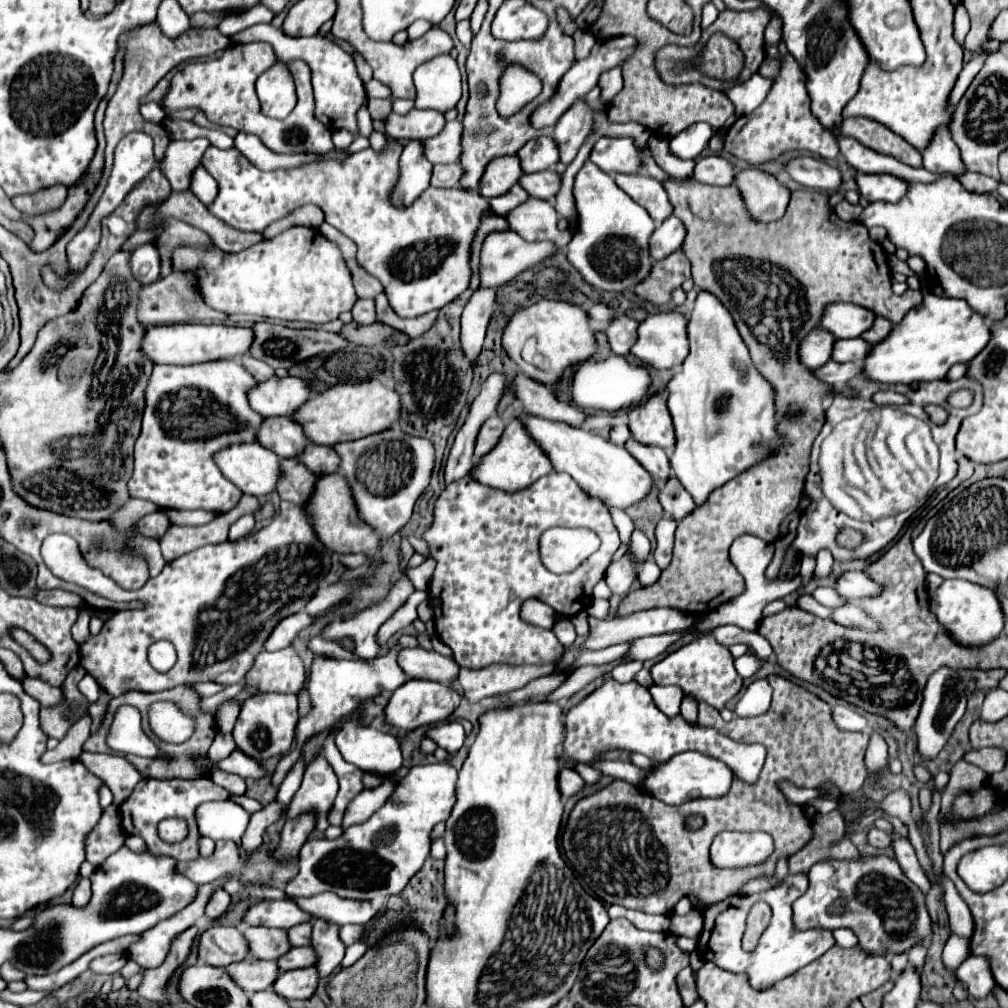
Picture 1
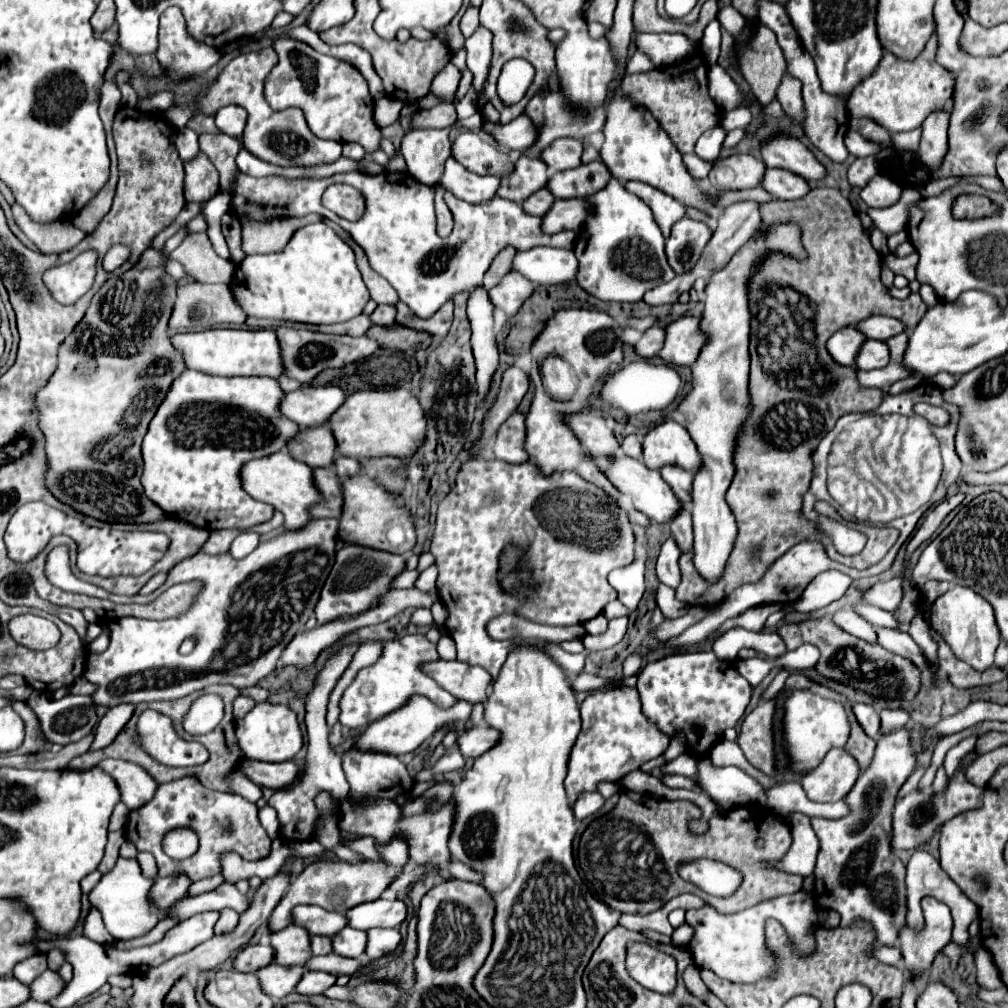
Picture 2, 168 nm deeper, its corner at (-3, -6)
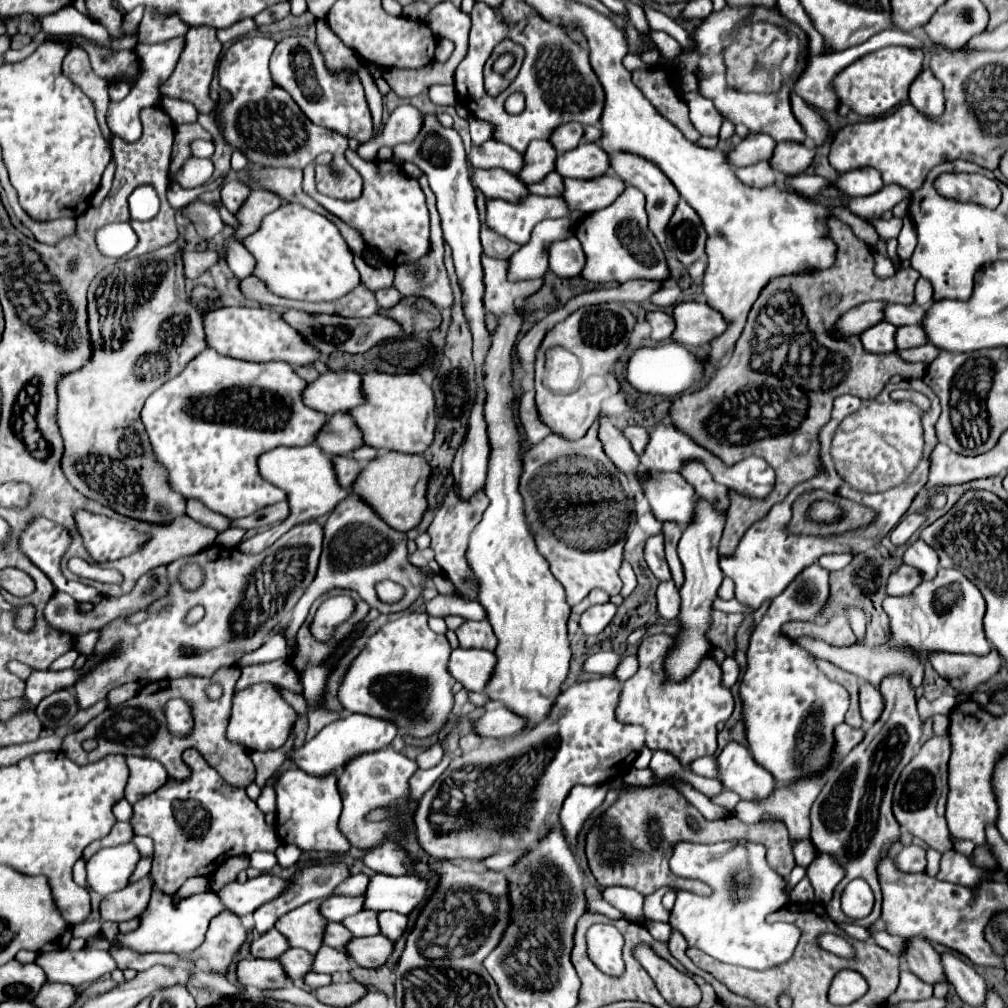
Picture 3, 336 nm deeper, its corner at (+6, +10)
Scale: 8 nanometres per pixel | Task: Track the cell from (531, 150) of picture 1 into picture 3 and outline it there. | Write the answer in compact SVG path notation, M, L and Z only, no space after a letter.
M569 122L569 124L561 124L559 128L555 128L551 132L549 142L553 144L553 148L559 154L563 154L567 150L577 148L577 144L581 142L581 138L583 138L583 126L579 122Z

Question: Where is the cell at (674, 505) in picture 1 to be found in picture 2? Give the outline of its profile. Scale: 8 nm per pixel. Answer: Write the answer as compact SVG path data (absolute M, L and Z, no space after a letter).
M682 510L680 516L676 516L670 524L672 536L680 548L680 552L692 552L692 518L688 510Z

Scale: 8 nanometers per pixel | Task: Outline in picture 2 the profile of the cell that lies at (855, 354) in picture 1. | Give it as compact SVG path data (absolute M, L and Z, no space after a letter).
M868 340L862 344L860 354L856 356L856 366L860 370L876 370L888 364L888 346L878 340Z

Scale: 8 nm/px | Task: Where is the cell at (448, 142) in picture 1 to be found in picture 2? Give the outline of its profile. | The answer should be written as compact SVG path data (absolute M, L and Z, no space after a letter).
M464 132L456 138L452 144L452 156L468 170L476 174L498 174L508 176L514 170L512 158L498 150L492 140L488 140L484 134L476 132Z

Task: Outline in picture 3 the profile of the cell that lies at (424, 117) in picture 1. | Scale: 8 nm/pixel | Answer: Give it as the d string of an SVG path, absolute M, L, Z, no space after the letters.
M435 84L435 86L429 88L429 98L431 98L433 104L439 104L439 106L455 106L457 104L455 86Z

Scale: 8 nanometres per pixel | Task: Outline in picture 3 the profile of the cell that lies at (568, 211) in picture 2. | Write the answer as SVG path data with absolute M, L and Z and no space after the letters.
M603 174L599 178L591 180L573 180L573 178L563 178L563 194L561 198L565 200L567 208L571 212L595 212L611 204L625 188L625 182L617 178L615 174Z

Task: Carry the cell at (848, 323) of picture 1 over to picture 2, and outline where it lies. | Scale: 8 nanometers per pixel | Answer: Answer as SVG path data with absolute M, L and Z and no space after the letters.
M870 316L868 320L860 322L856 328L862 334L866 334L866 338L874 338L874 340L888 340L892 336L898 336L900 332L906 332L906 326L890 316Z

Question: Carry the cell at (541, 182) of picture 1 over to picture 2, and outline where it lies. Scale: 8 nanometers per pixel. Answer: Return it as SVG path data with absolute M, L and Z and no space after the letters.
M594 160L588 164L580 164L578 168L572 170L552 174L546 188L556 198L580 198L580 196L584 198L604 188L610 178L612 178L610 172L606 176L606 164L602 160Z

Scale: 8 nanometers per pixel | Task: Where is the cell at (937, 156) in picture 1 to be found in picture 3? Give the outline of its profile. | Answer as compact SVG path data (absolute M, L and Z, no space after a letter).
M925 68L915 84L909 88L909 102L911 106L923 114L927 120L935 120L945 110L945 98L943 98L943 86L933 76L929 68Z

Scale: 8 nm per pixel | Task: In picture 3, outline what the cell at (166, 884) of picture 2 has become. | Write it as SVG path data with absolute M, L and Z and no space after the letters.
M145 876L123 888L123 892L115 892L115 896L107 896L107 900L101 902L101 918L119 924L135 916L141 916L149 904L151 890L153 890L153 880Z

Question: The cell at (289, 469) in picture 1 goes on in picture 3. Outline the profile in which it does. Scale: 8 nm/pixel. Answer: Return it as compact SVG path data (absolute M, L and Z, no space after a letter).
M331 456L331 462L335 466L335 474L337 474L339 486L349 490L351 484L355 482L357 474L361 472L361 464L355 462L351 456Z

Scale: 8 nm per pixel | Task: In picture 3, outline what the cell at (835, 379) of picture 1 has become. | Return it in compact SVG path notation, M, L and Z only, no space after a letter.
M929 342L919 348L911 348L911 350L895 350L895 354L907 362L925 362L925 364L929 364L937 356L937 352L939 350L935 350L935 346Z

